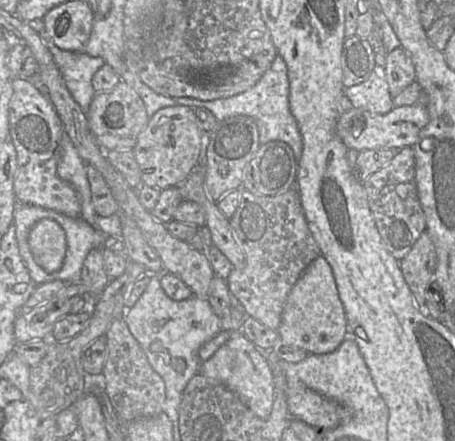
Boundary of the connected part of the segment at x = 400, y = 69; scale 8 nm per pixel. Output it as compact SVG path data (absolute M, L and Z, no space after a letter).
M402 47L387 53L385 79L393 99L416 80L414 64Z

